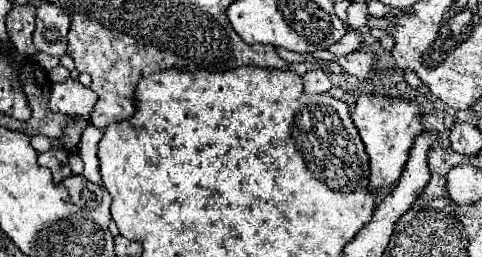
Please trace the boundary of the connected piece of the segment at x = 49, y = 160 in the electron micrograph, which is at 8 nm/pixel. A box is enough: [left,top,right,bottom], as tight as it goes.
[38,150,70,184]

